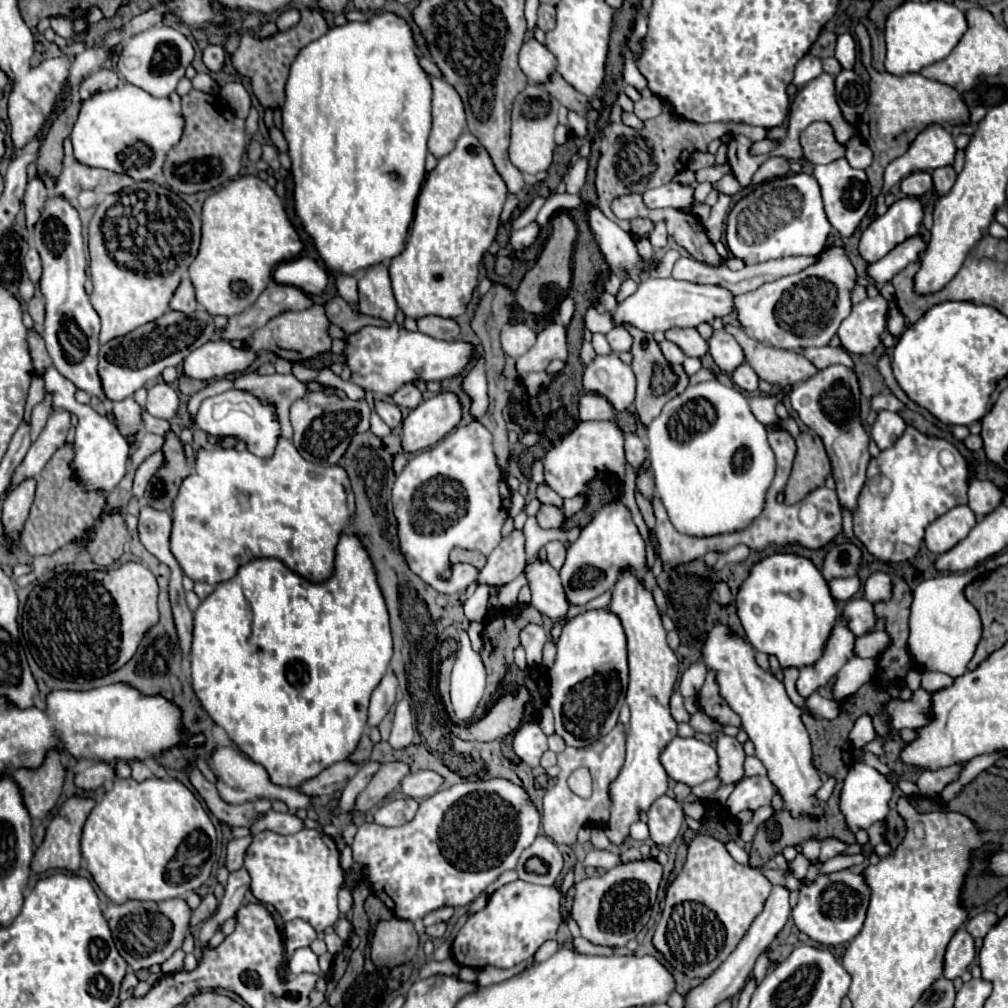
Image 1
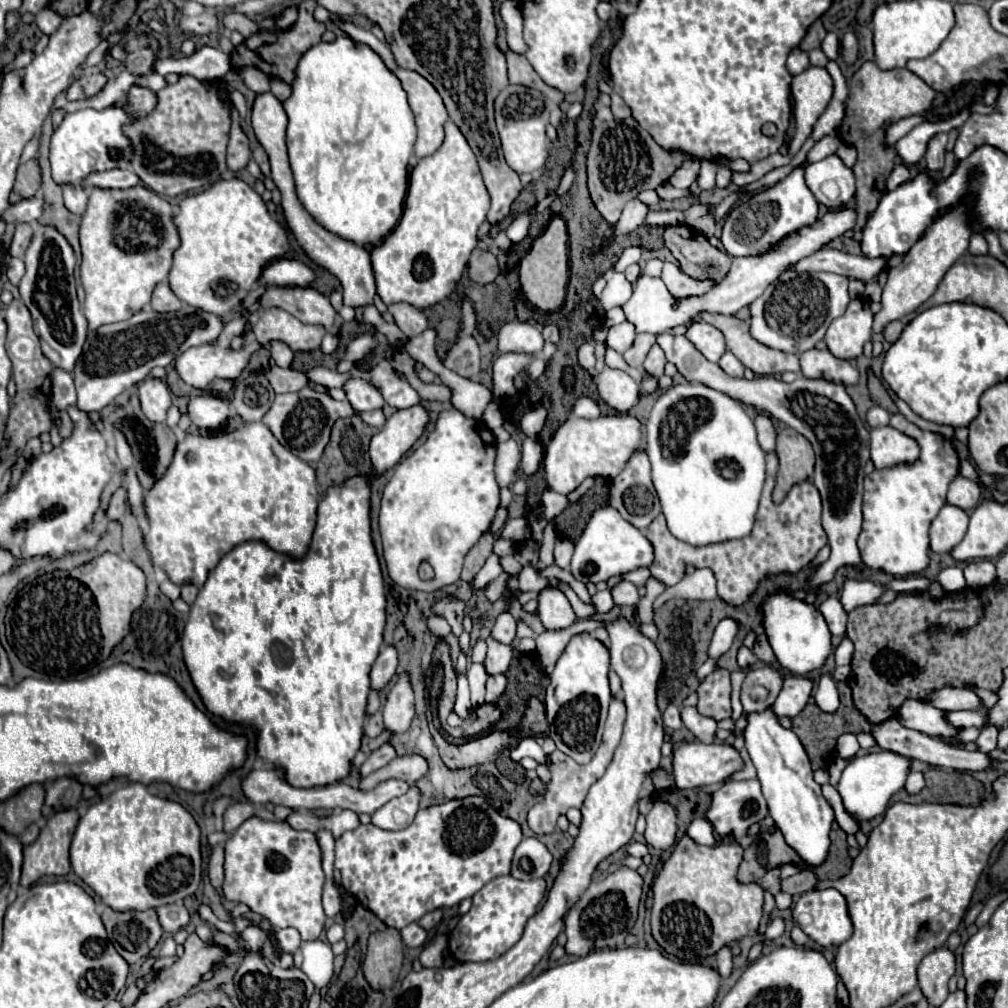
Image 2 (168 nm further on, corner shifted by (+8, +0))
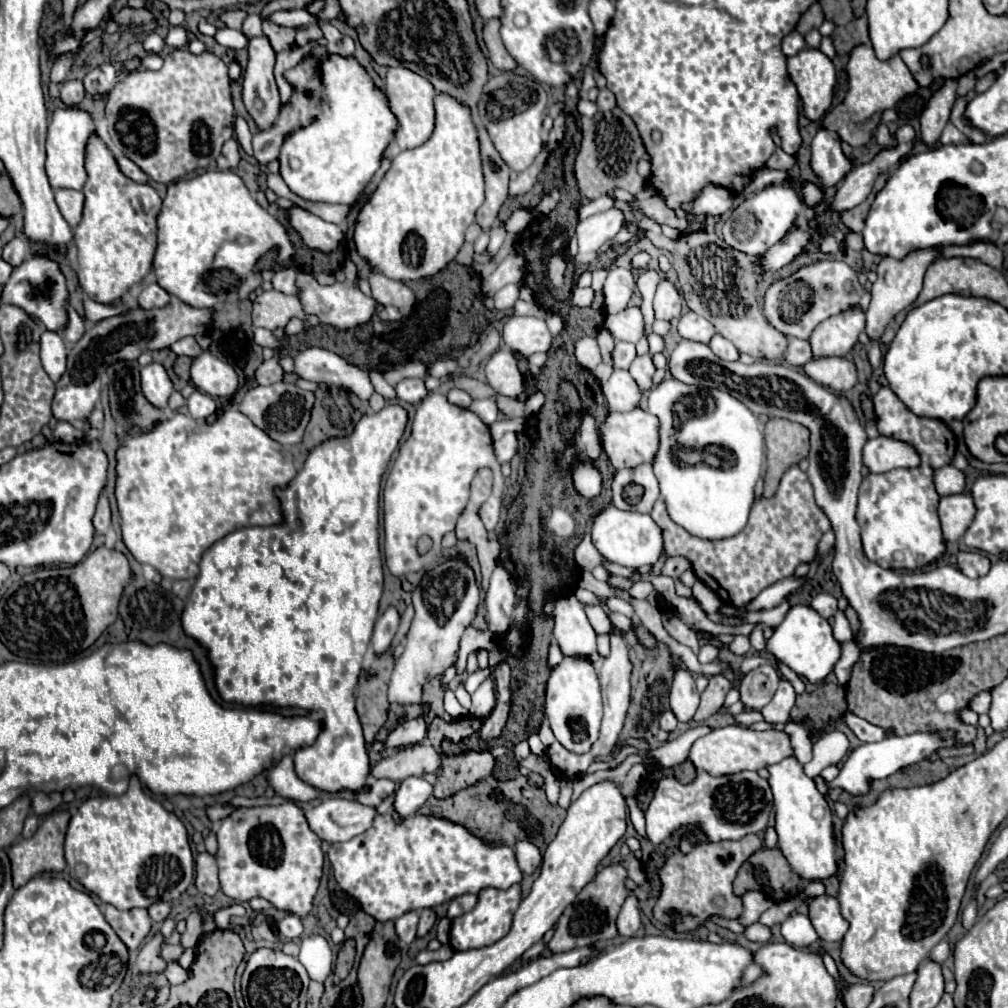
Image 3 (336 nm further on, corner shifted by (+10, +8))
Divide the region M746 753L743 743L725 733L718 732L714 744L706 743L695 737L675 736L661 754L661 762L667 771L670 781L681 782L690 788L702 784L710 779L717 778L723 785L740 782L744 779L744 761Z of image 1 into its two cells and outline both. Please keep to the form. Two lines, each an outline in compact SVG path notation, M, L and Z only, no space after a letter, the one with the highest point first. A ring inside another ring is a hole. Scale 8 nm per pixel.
M718 732L714 745L719 759L717 779L722 781L723 785L735 784L744 779L744 761L747 755L744 753L743 743L736 737Z
M679 735L675 736L664 749L660 760L667 771L670 781L674 783L681 782L690 788L717 778L719 773L719 759L715 745L695 737L682 738Z

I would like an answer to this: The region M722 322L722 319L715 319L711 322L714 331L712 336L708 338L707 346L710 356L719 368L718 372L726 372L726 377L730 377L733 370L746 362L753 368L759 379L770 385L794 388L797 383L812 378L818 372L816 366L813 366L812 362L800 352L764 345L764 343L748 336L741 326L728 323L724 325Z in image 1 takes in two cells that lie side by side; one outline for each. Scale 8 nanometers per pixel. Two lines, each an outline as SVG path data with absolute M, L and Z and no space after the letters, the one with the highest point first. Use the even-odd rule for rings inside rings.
M722 319L711 322L714 331L708 338L707 346L710 356L719 368L718 372L726 372L726 377L730 377L732 371L745 362L744 352L732 334L725 330L722 322Z
M725 324L744 352L745 362L756 372L759 379L770 385L794 388L797 383L812 378L818 372L800 352L764 345L746 334L741 326Z

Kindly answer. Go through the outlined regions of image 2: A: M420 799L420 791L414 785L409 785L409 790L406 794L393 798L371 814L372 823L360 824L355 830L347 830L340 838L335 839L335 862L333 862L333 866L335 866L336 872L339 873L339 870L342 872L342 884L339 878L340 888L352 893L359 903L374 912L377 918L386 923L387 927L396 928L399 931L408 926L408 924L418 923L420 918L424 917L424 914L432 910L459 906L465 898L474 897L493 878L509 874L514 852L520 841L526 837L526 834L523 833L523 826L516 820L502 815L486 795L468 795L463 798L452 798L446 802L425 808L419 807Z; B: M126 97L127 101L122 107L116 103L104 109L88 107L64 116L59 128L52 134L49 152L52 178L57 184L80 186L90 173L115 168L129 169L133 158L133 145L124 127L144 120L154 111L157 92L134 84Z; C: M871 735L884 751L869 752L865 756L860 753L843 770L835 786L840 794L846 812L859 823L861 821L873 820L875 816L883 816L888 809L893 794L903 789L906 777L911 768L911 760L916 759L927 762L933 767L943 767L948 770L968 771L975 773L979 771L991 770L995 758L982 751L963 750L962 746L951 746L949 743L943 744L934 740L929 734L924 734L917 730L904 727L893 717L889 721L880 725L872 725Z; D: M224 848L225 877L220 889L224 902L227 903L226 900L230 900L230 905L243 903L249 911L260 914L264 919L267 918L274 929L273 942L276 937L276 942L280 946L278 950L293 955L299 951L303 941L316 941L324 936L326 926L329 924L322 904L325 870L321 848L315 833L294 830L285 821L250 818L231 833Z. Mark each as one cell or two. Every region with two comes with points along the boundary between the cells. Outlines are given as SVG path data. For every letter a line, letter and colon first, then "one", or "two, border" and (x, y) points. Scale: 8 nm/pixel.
A: two, border (419, 807), (411, 822), (402, 829), (388, 830), (371, 823)
B: one
C: two, border (884, 751), (894, 751), (909, 759)
D: two, border (274, 930), (291, 926), (299, 933), (302, 941)

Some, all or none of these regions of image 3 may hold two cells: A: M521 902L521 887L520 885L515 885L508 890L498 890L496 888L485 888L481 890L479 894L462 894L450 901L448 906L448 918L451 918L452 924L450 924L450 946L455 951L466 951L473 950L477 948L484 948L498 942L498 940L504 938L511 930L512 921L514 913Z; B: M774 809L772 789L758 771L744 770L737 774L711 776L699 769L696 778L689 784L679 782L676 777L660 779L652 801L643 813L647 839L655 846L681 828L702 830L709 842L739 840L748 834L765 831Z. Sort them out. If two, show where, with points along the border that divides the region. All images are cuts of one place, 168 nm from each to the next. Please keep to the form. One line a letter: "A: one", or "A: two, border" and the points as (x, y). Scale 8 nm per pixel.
A: two, border (477, 895), (477, 901), (470, 911), (457, 915), (452, 919)
B: one

